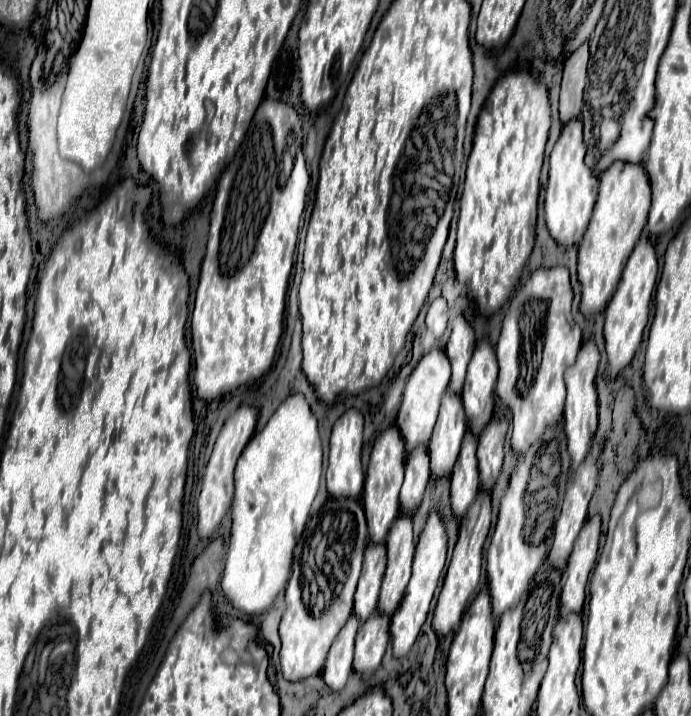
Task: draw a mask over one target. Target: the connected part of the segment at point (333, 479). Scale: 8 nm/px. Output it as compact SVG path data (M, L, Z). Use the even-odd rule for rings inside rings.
M350 408L346 410L334 424L332 434L330 434L330 452L328 452L328 470L326 470L326 488L330 496L340 498L356 498L362 492L364 486L364 472L360 466L360 450L362 450L362 428L364 428L364 418L358 410Z

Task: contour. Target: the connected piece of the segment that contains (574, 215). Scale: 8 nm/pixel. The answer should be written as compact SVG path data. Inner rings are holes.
M572 118L572 122L564 124L562 134L552 148L546 200L544 200L544 218L548 232L558 244L566 248L582 240L582 234L590 222L598 194L598 176L584 164L584 156L586 156L586 146L582 142L582 122L578 118Z

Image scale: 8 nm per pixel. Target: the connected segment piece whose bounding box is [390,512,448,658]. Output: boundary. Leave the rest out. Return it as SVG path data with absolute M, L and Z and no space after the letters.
M430 512L430 516L426 518L426 524L422 528L422 534L418 538L416 544L416 552L414 552L414 564L412 564L412 578L406 586L404 598L400 602L400 606L396 608L396 612L392 614L392 624L390 624L390 640L392 640L392 650L396 658L402 658L410 652L412 644L418 638L418 632L426 620L428 608L430 608L430 600L434 596L434 590L438 586L444 562L446 562L446 546L448 546L448 536L446 536L446 524L442 520L440 512Z

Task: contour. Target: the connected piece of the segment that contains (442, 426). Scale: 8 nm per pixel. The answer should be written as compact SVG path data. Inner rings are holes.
M452 390L444 392L440 402L440 414L436 420L436 430L432 432L432 442L428 442L430 468L434 476L448 476L460 452L460 442L468 422L464 418L462 400L452 394Z

